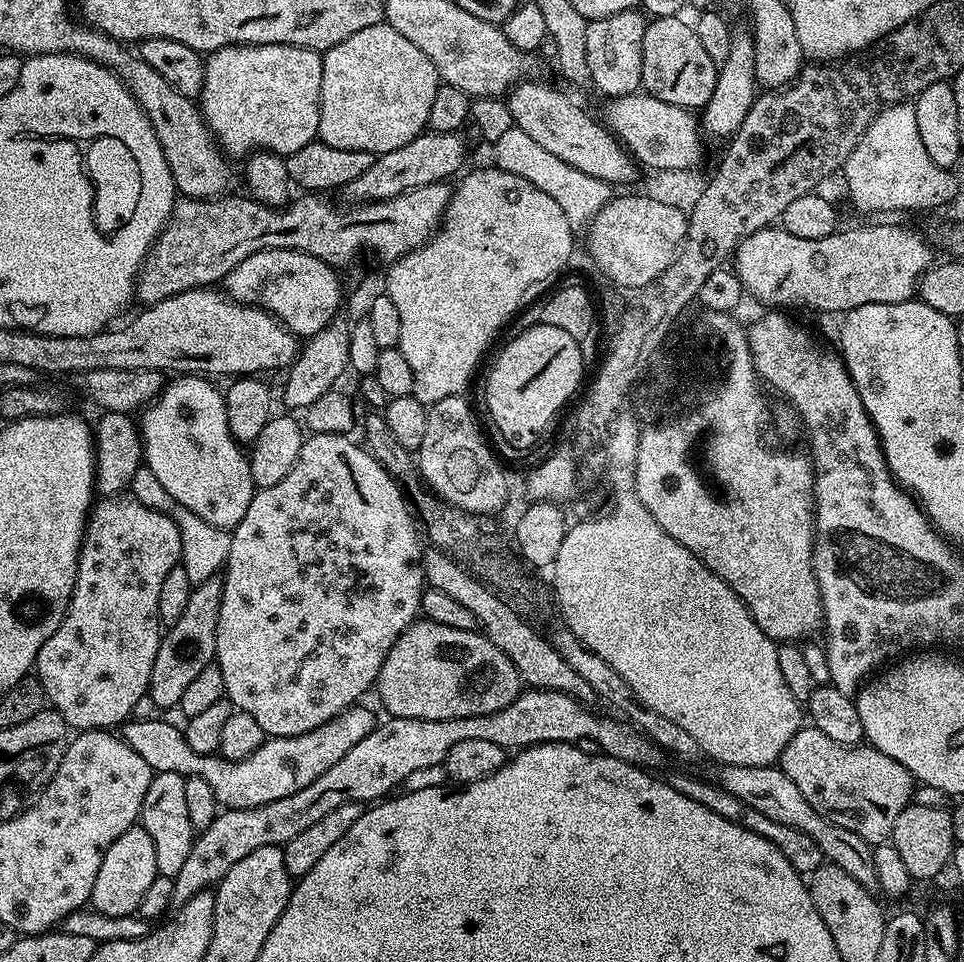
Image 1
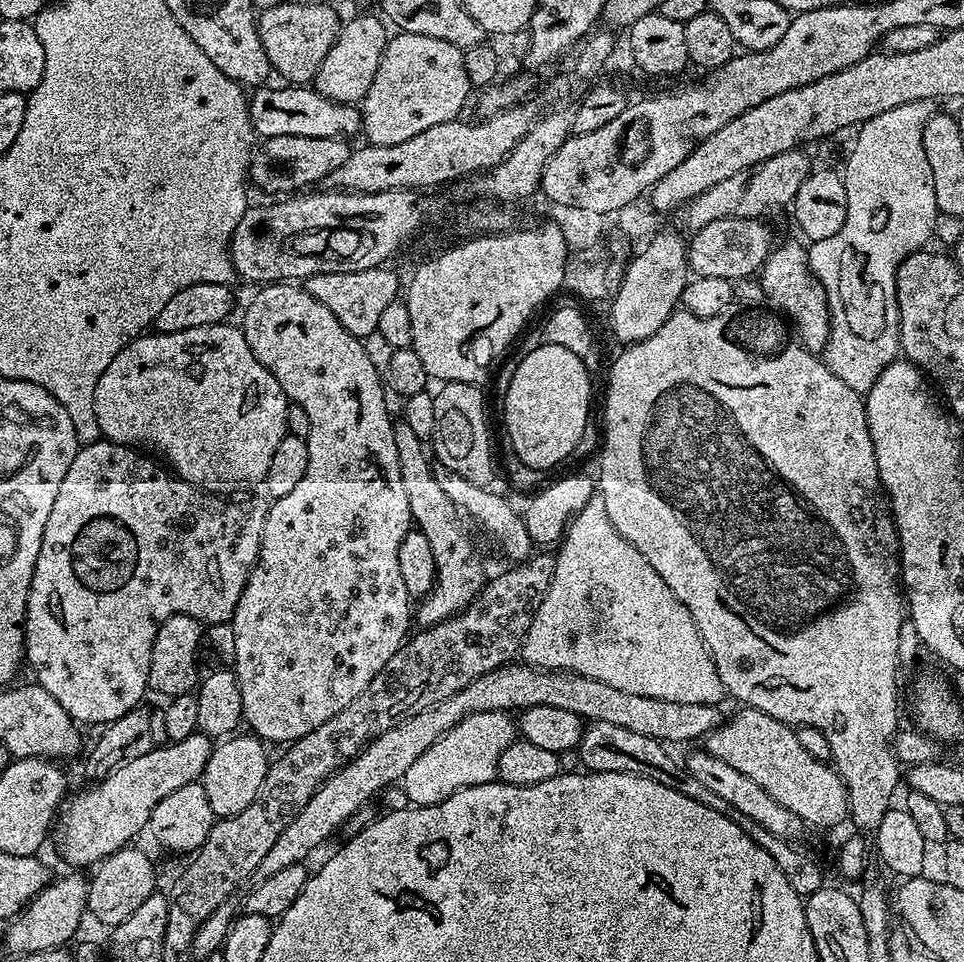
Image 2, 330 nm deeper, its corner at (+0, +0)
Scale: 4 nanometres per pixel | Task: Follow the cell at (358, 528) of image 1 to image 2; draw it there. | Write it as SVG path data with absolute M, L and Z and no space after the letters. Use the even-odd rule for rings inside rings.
M268 282L261 288L264 289L249 302L248 309L244 312L242 331L250 350L254 350L254 358L258 358L258 362L262 362L262 366L266 366L266 370L270 370L270 374L278 378L278 386L282 386L289 401L302 406L306 414L310 414L310 434L306 438L310 462L306 462L306 475L302 477L302 482L298 482L298 486L294 486L290 494L271 501L260 543L260 557L256 559L256 564L248 575L230 623L234 630L234 671L242 690L243 723L249 724L253 728L249 729L265 742L291 742L310 734L310 730L318 730L322 722L334 718L338 710L350 706L350 702L354 702L354 698L358 698L358 694L362 694L362 690L366 690L366 686L374 682L374 674L378 674L382 666L386 666L386 662L394 658L396 651L408 639L408 623L411 625L414 620L414 604L406 590L406 582L402 582L402 570L398 567L398 546L402 546L402 538L406 538L414 521L410 502L406 499L406 486L402 486L398 446L394 446L392 429L394 416L388 412L384 397L386 385L382 375L370 362L363 339L350 335L342 322L338 322L338 318L334 318L334 314L330 314L330 310L326 310L322 302L305 292L299 283Z

